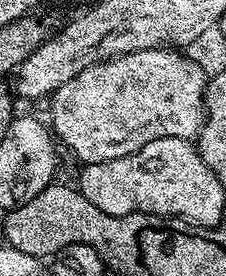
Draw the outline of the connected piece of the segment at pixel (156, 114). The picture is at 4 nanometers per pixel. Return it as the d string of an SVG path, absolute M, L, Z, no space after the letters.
M154 47L148 51L118 55L115 59L106 59L103 63L77 73L73 81L65 81L65 85L56 89L49 99L49 125L58 142L62 146L64 143L85 165L132 155L149 141L165 137L194 140L203 128L203 94L207 91L208 78L208 72L203 72L202 65L194 63L187 53L179 49Z

